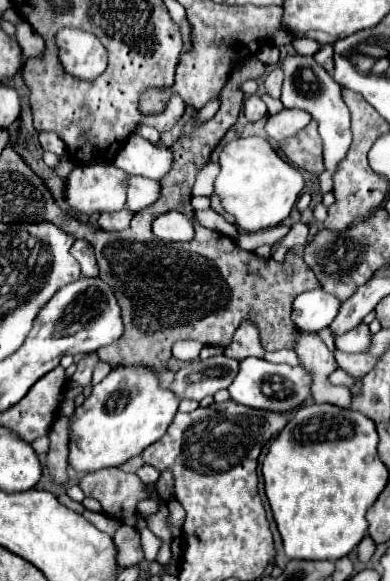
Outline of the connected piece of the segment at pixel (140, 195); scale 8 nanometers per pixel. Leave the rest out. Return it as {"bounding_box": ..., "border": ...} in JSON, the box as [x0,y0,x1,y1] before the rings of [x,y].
{"bounding_box":[125,175,159,213],"border":[[[129,175],[127,179],[127,203],[125,207],[133,213],[145,209],[149,203],[157,201],[159,195],[159,181],[139,177],[139,175]]]}

